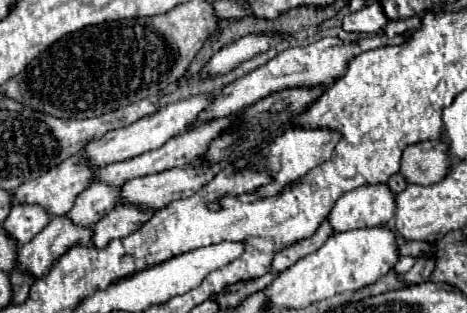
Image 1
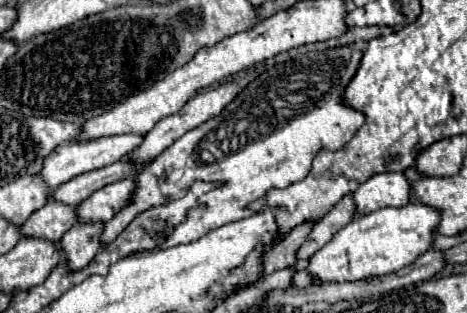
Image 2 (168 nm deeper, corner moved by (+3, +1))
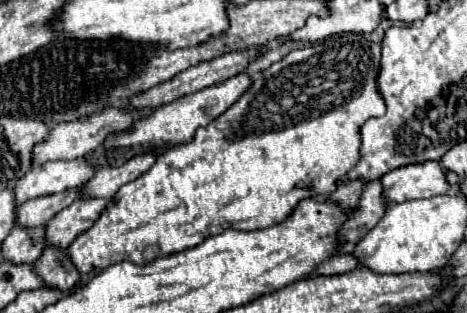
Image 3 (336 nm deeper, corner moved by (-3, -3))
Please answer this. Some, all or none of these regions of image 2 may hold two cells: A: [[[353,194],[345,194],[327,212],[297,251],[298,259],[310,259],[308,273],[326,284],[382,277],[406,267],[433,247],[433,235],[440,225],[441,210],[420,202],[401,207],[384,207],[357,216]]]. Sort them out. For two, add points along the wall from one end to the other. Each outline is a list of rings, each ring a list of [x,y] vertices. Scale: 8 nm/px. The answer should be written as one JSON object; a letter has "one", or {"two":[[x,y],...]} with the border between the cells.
{"A":{"two":[[357,217],[343,226],[309,258]]}}

